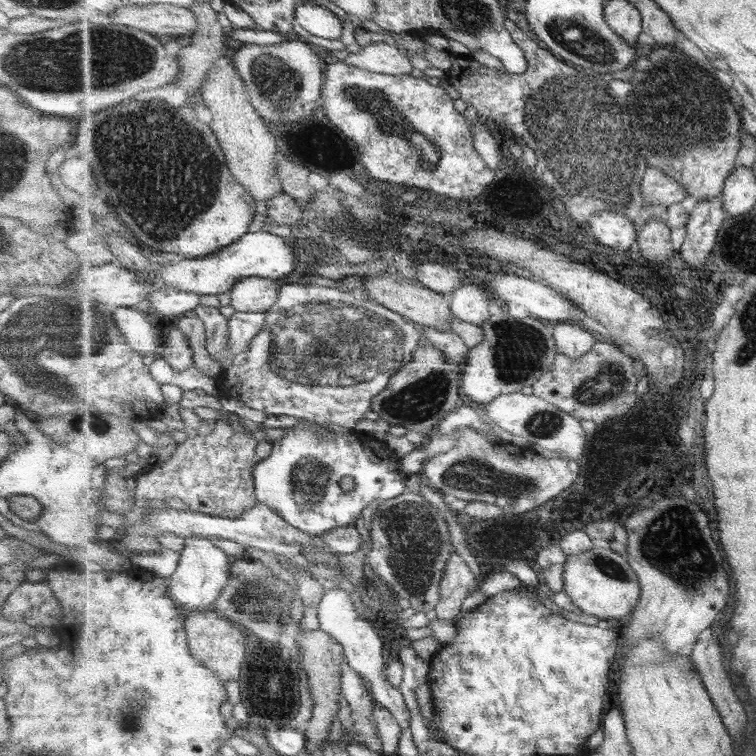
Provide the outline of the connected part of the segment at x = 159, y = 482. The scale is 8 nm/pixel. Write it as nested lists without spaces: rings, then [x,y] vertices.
[[[217,420],[211,433],[187,438],[167,461],[138,474],[135,492],[140,501],[179,498],[191,511],[237,519],[259,501],[254,482],[259,443],[257,436],[236,432],[227,420]]]

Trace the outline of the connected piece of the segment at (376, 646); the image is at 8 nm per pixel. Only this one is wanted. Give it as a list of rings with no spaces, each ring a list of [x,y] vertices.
[[[334,587],[327,593],[320,603],[317,617],[320,620],[320,630],[333,636],[344,647],[345,658],[351,668],[355,669],[366,681],[369,682],[370,691],[375,702],[389,710],[398,719],[399,726],[409,728],[411,726],[411,710],[405,704],[405,698],[401,690],[389,682],[385,668],[385,656],[383,656],[383,638],[379,634],[379,628],[372,619],[359,616],[358,605],[354,596],[347,594],[342,588]]]

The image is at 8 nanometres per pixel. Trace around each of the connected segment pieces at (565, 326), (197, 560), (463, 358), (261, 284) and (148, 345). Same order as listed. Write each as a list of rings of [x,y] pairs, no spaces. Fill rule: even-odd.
[[[575,322],[555,324],[553,335],[558,346],[558,352],[571,356],[571,358],[585,356],[587,352],[593,350],[593,346],[600,339],[591,330],[585,329],[581,324]]]
[[[186,538],[181,551],[180,566],[169,579],[170,598],[173,598],[187,615],[213,608],[230,580],[230,564],[229,554],[215,546],[210,538]]]
[[[421,325],[421,327],[427,343],[442,350],[450,362],[458,367],[462,367],[467,362],[467,356],[472,348],[463,341],[461,335],[455,332],[441,332],[441,330],[429,328],[429,326]]]
[[[243,278],[230,290],[231,306],[236,312],[267,312],[279,300],[281,280]]]
[[[127,307],[114,308],[113,317],[127,344],[141,354],[153,354],[155,357],[160,355],[163,345],[159,332],[162,325],[155,327],[155,324],[151,324],[143,312]]]

